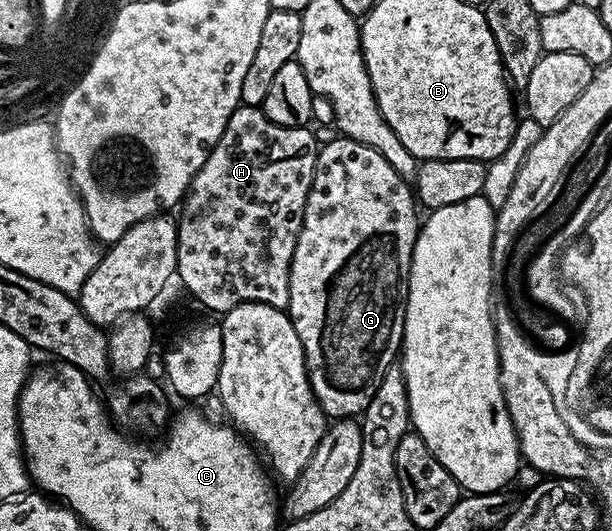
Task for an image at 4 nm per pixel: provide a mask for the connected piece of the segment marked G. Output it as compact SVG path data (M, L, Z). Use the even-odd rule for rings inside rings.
M335 136L328 143L319 147L316 156L316 171L310 192L306 196L302 228L298 232L298 244L294 244L294 256L290 264L290 300L286 311L288 318L294 324L294 332L298 332L298 340L302 340L302 352L306 356L308 379L312 385L318 404L324 409L329 419L355 419L363 415L370 404L374 392L378 392L378 384L382 384L382 376L397 361L400 343L404 341L404 305L408 299L408 277L412 253L416 243L416 234L422 225L421 219L416 219L417 199L414 190L406 180L390 166L390 161L376 151L374 147L359 143L343 136Z

